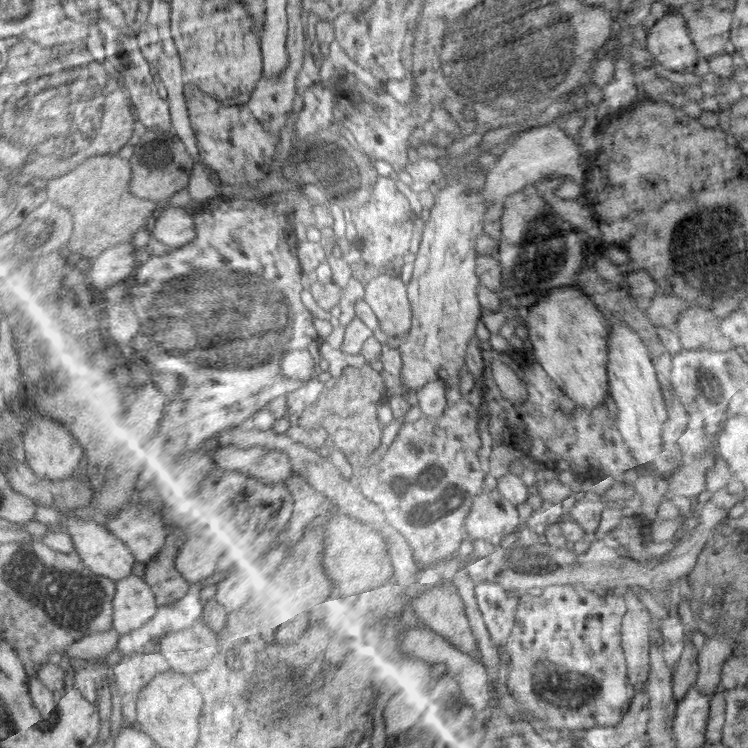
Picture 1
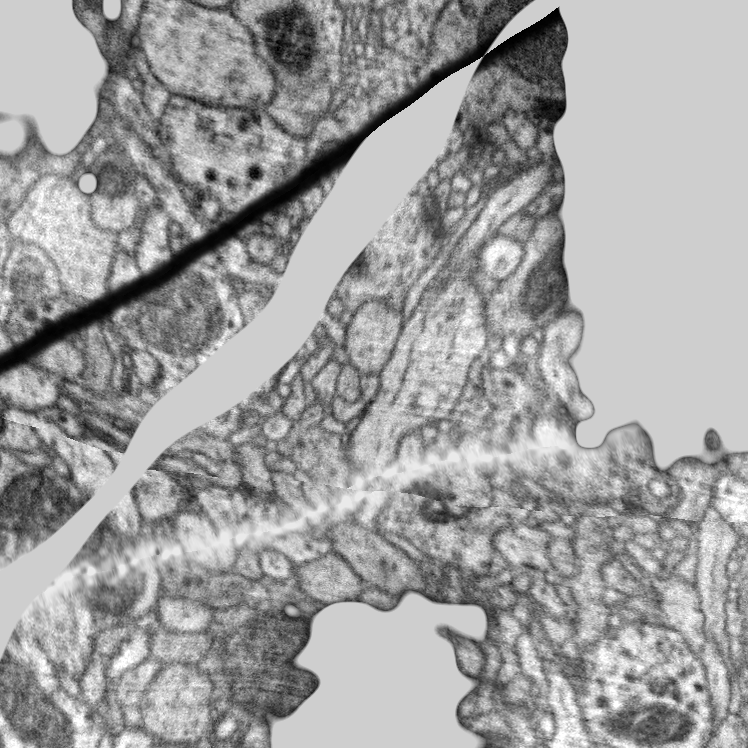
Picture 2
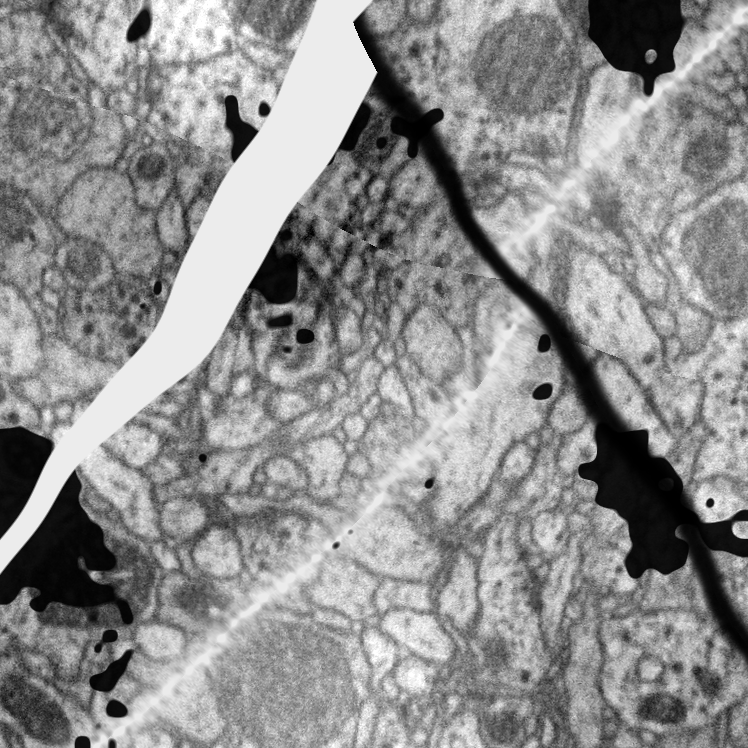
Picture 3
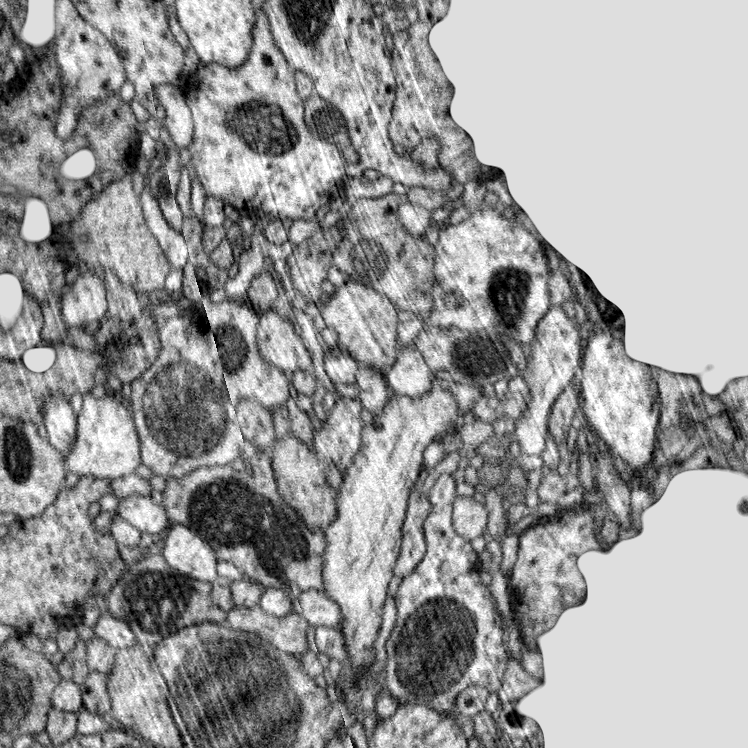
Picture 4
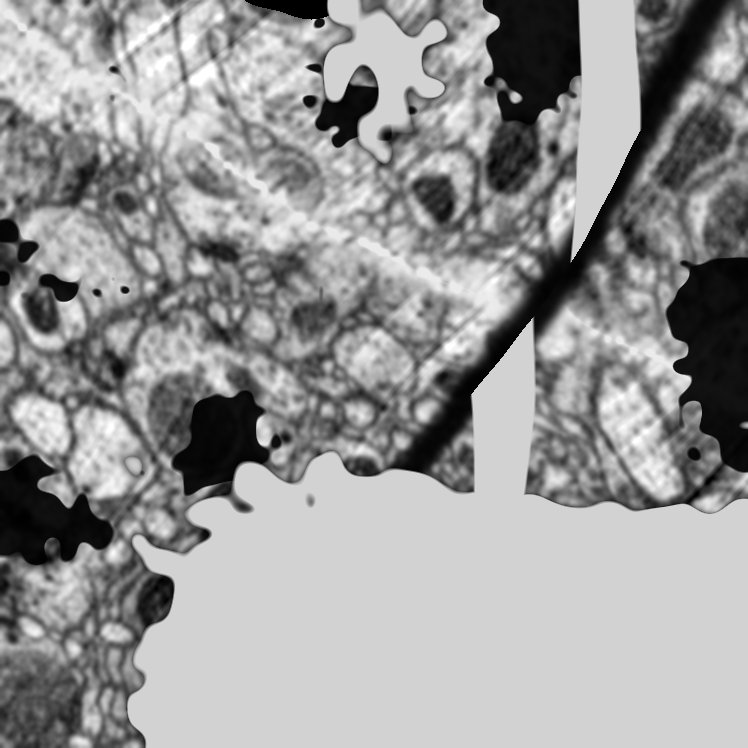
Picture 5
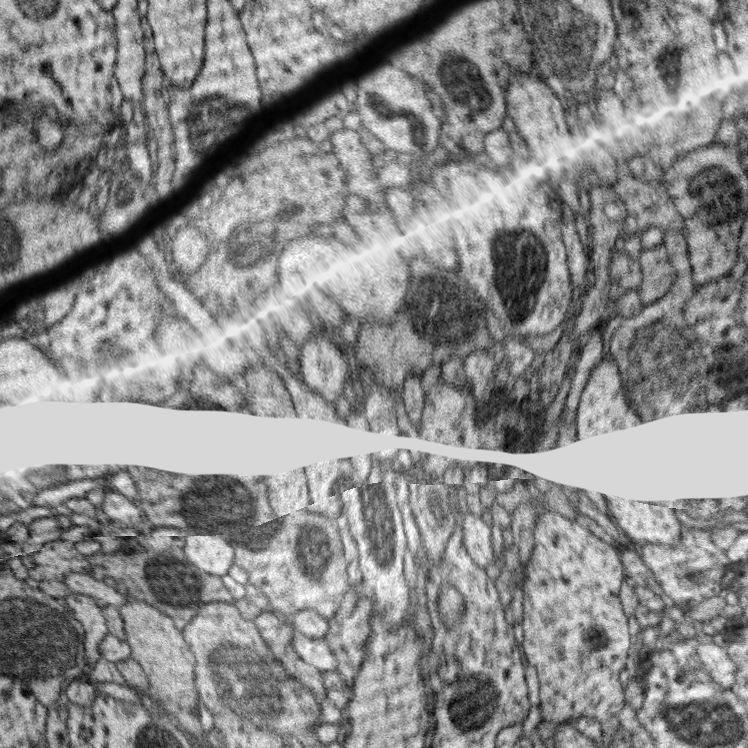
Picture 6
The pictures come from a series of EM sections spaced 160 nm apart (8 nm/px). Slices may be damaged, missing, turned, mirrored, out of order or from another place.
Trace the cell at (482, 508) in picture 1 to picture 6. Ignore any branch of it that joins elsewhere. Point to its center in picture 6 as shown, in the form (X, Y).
(477, 536)

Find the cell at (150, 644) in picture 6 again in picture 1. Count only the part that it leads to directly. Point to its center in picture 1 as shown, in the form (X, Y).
(168, 712)

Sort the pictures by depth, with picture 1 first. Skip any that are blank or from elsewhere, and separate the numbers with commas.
1, 2, 3, 4, 5, 6

